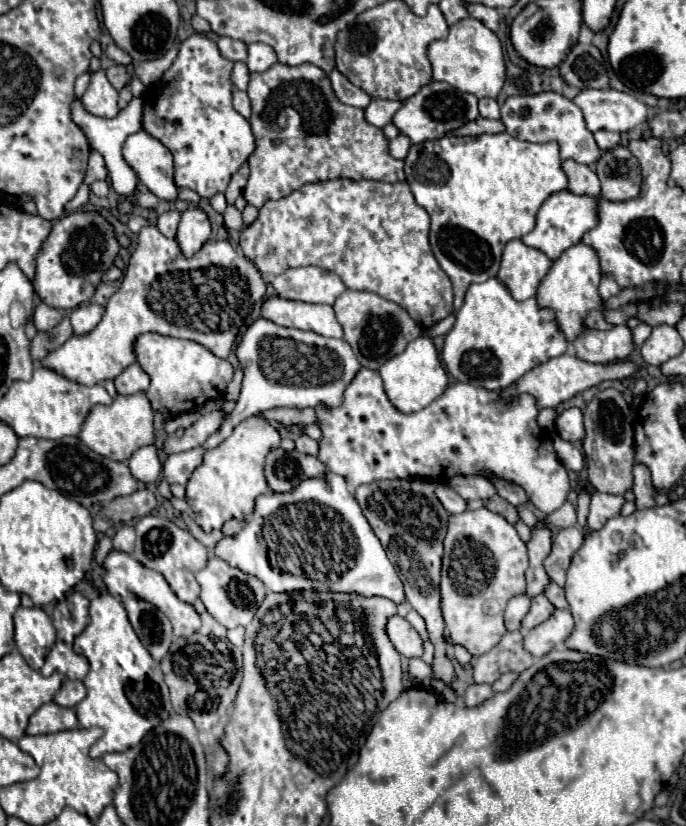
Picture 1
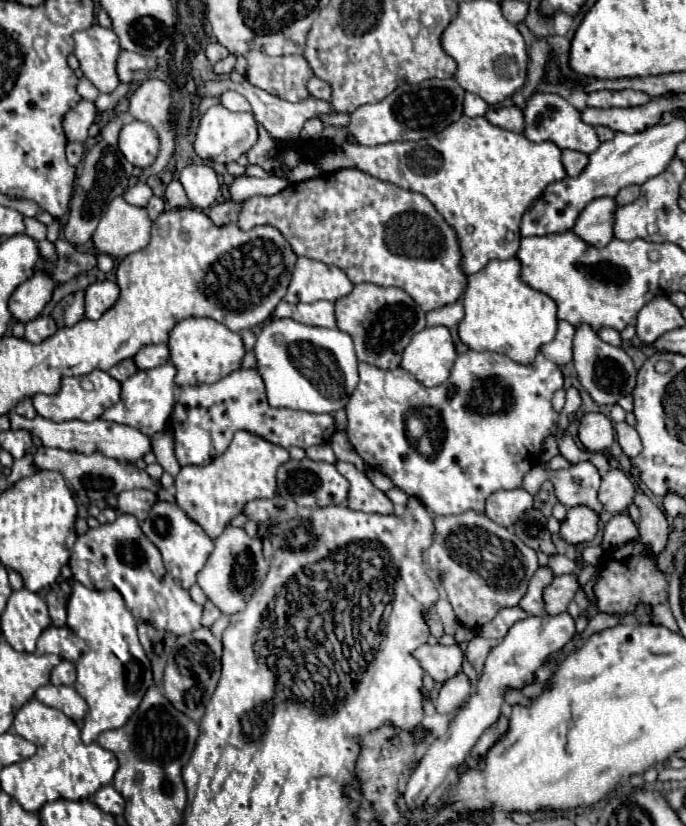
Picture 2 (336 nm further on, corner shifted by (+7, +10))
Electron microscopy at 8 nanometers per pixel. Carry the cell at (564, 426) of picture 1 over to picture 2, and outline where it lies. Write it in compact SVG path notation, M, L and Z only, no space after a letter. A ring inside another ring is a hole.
M587 414L579 424L579 438L591 452L609 450L615 442L613 422L603 414Z

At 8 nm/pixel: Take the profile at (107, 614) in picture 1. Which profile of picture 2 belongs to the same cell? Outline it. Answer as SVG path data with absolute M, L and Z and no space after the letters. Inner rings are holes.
M73 582L73 592L67 604L67 626L89 646L89 651L75 662L77 682L73 686L77 694L89 704L89 714L83 720L81 738L85 744L91 744L101 732L121 728L131 718L143 698L143 694L131 690L135 684L149 688L151 664L139 642L137 622L117 590L89 590L83 584Z

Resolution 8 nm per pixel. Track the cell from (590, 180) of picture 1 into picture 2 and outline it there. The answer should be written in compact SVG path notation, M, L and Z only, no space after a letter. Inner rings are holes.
M563 150L561 154L563 154L563 166L565 166L565 170L567 170L569 176L581 174L583 168L587 166L587 162L589 162L587 154L577 152L577 150Z

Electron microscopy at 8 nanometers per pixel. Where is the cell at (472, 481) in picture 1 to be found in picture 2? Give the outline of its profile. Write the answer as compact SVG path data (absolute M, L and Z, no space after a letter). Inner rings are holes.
M523 488L499 490L487 500L485 514L499 526L513 528L517 520L531 508L533 508L533 496Z

